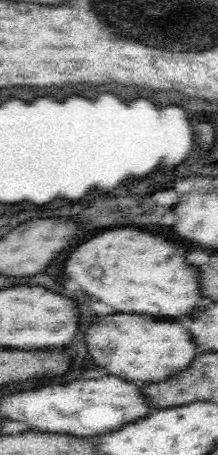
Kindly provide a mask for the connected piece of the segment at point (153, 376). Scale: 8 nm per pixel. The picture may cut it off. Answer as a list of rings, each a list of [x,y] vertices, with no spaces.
[[[150,315],[94,317],[84,333],[84,345],[92,363],[96,363],[98,367],[106,367],[110,375],[126,379],[126,383],[132,383],[134,387],[166,379],[168,375],[186,369],[196,351],[182,325],[156,321]]]

